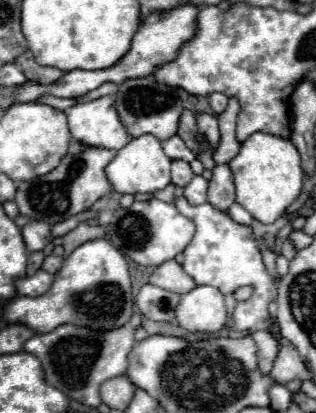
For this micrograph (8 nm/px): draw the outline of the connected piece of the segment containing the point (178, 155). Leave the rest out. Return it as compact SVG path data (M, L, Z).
M178 135L170 137L168 141L164 141L162 147L164 147L164 153L170 159L182 159L182 161L188 161L188 163L192 163L196 159L196 155L186 147L186 143Z

